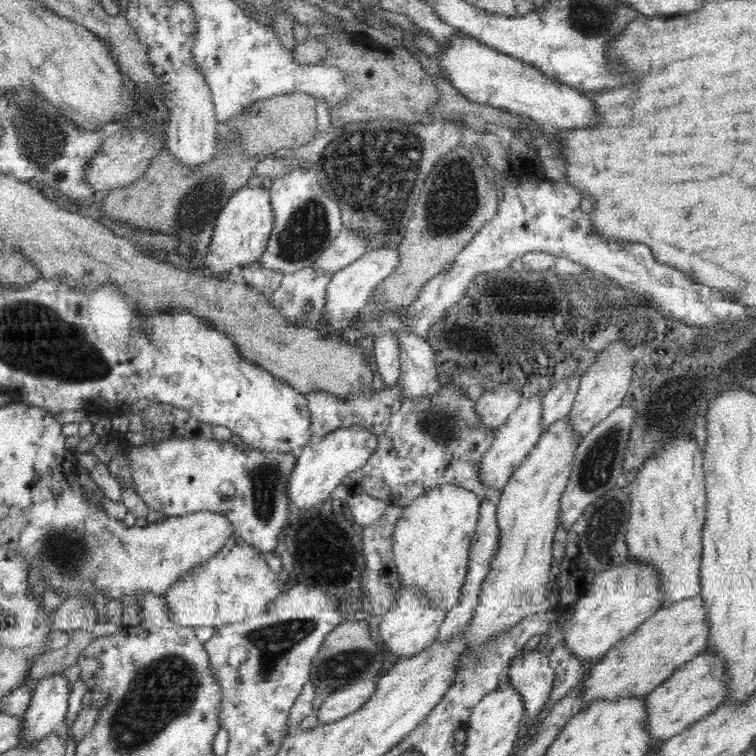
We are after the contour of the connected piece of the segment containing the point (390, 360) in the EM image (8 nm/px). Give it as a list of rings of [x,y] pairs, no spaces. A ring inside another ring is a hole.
[[[382,333],[376,342],[376,372],[384,380],[384,386],[398,385],[398,380],[404,375],[399,348],[395,336]]]

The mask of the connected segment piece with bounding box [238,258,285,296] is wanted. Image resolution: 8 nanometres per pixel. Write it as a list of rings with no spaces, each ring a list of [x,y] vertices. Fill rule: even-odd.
[[[262,259],[248,261],[240,266],[238,272],[244,276],[248,286],[272,296],[284,278],[282,269],[264,267]]]

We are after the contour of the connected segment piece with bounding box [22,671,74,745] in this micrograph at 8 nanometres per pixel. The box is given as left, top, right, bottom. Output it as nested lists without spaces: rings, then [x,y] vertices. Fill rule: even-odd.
[[[64,671],[55,672],[38,681],[27,718],[26,740],[22,745],[33,745],[41,736],[55,732],[65,720],[72,696],[72,680]]]

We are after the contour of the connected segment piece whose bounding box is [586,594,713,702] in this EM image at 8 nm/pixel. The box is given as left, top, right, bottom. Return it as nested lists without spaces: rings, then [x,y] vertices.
[[[701,594],[682,600],[676,600],[667,607],[660,608],[655,616],[641,624],[631,636],[624,638],[616,644],[610,652],[601,657],[600,662],[592,668],[592,678],[586,684],[586,702],[596,697],[619,697],[624,695],[643,695],[658,688],[665,680],[668,680],[674,671],[680,666],[690,662],[696,656],[700,656],[711,644],[713,636],[712,623],[710,623],[707,600]]]

